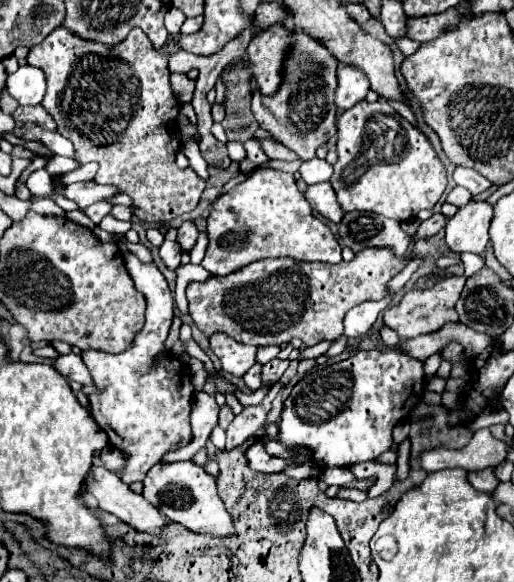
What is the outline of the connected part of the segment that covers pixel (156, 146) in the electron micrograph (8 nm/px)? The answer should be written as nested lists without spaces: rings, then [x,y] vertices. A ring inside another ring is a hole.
[[[61,26],[51,36],[47,36],[41,44],[33,46],[29,50],[27,62],[31,66],[39,66],[45,72],[47,80],[47,92],[43,98],[43,108],[55,118],[57,132],[73,142],[77,148],[77,160],[79,162],[99,162],[99,172],[95,182],[115,184],[121,192],[129,194],[133,200],[133,216],[137,216],[141,222],[161,222],[171,220],[183,212],[189,212],[197,206],[201,192],[205,190],[207,182],[195,174],[193,168],[181,170],[175,164],[175,154],[181,150],[181,136],[177,126],[177,116],[181,110],[181,104],[173,96],[171,84],[169,84],[169,56],[179,52],[181,46],[173,40],[173,36],[167,38],[167,42],[157,50],[149,36],[141,28],[133,28],[129,36],[115,44],[107,46],[101,42],[83,40],[81,36],[71,36],[71,32]]]

